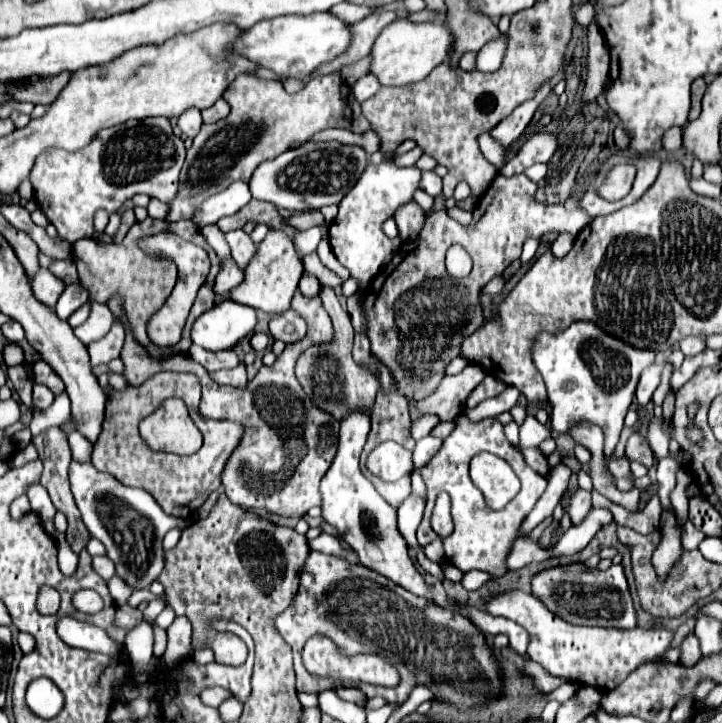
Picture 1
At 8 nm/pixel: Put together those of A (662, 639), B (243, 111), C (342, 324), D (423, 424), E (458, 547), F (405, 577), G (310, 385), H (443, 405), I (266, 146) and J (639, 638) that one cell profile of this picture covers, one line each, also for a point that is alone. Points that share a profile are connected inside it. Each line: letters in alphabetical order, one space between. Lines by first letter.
A J
B I
C G
D
E
F
H

